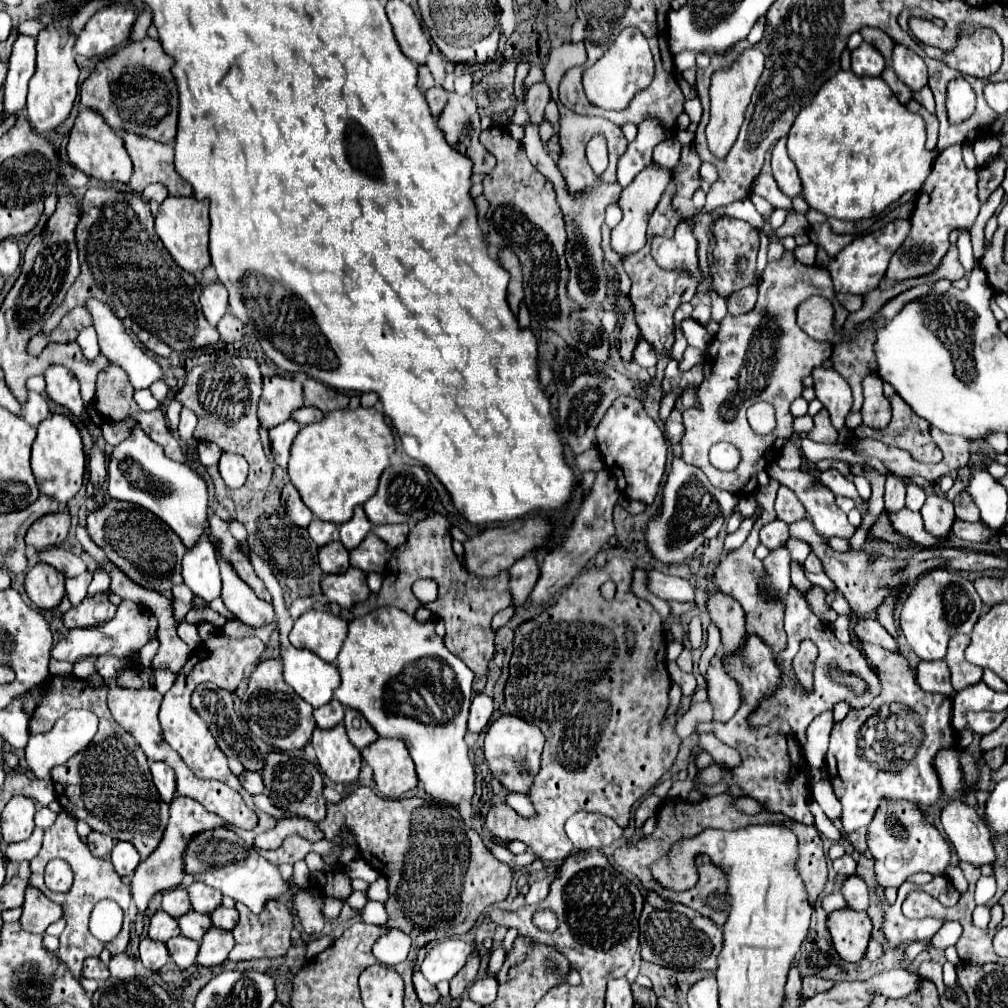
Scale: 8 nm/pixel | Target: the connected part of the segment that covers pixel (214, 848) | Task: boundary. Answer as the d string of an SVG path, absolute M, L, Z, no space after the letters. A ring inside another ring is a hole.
M218 826L212 830L204 830L196 834L190 842L194 842L194 850L186 850L184 854L184 870L194 876L194 882L204 882L224 896L234 898L236 902L246 904L254 914L258 914L266 900L278 898L288 890L286 880L282 880L278 868L270 864L264 856L260 856L252 846L248 846L232 828ZM196 858L210 858L210 862L202 862Z

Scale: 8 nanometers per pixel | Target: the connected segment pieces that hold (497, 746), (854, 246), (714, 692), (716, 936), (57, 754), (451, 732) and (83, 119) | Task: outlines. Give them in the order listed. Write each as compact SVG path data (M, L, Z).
M512 714L494 720L484 738L484 756L490 766L490 772L498 776L498 780L504 784L506 790L514 790L522 794L528 792L532 778L540 768L538 764L540 764L542 748L544 748L544 734L540 732L540 728Z
M892 220L890 224L886 224L884 228L866 234L862 238L856 238L854 242L850 242L826 268L832 276L834 292L850 292L850 294L866 294L870 290L874 290L880 280L886 274L888 262L892 258L892 254L898 250L898 246L908 238L910 234L910 220Z
M720 656L712 658L712 666L708 668L708 700L714 708L714 722L728 722L740 706L740 690L738 684L724 674L720 666Z
M648 892L640 916L640 954L644 960L674 970L716 970L716 958L722 948L722 930L700 912L686 904Z
M70 710L64 718L60 718L54 724L54 728L50 732L30 736L28 746L26 746L26 762L28 762L30 770L34 772L34 776L38 780L50 780L50 770L58 764L64 764L70 756L74 756L84 746L88 746L90 740L94 738L96 730L98 730L98 718L92 712L88 712L88 710Z
M384 606L356 618L348 626L348 638L338 654L338 670L342 684L334 698L348 708L358 710L380 738L400 738L408 746L416 764L416 774L424 790L444 804L458 804L462 798L474 794L474 768L468 760L468 746L464 742L468 708L472 700L474 672L454 656L444 640L434 632L432 622L418 622L412 614Z
M80 110L74 128L70 130L68 140L68 158L70 164L82 170L86 176L102 180L102 182L122 182L128 184L132 176L132 160L122 144L122 138L112 132L112 128L100 120L100 116L94 110Z

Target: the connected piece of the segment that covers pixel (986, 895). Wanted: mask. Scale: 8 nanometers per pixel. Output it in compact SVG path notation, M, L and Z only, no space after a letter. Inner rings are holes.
M981 876L976 884L975 902L977 905L985 905L996 892L996 881L993 876Z

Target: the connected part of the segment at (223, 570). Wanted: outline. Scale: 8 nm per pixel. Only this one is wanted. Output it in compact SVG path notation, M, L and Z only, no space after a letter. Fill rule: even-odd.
M218 560L220 564L220 576L222 576L222 600L228 610L232 610L240 622L244 622L250 628L262 628L266 624L272 624L276 614L274 608L260 600L248 584L244 584L232 566L226 560Z

